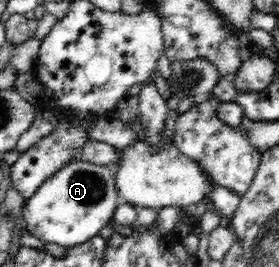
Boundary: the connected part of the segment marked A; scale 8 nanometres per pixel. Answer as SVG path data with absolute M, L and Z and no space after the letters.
M88 161L69 162L24 201L21 215L25 219L25 229L37 239L45 244L71 248L99 236L99 230L113 217L118 206L118 196L115 178L109 166L95 165Z

